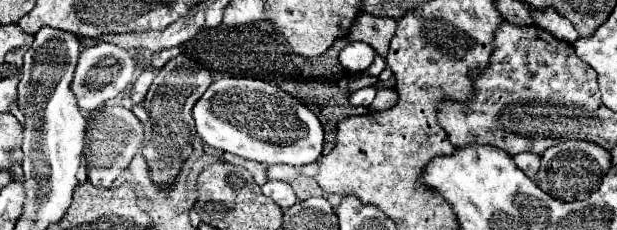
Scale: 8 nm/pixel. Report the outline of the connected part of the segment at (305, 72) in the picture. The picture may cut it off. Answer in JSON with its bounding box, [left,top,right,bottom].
[182,21,366,153]

